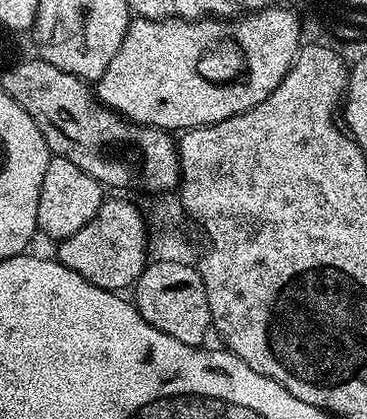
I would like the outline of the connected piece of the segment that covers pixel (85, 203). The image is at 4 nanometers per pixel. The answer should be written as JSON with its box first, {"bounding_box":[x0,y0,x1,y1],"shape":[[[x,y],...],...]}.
{"bounding_box":[36,156,106,243],"shape":[[[49,156],[46,175],[42,175],[42,191],[38,191],[38,219],[36,228],[41,234],[53,237],[59,243],[74,231],[82,231],[94,215],[98,215],[98,207],[106,200],[105,186],[86,175],[68,159]]]}

